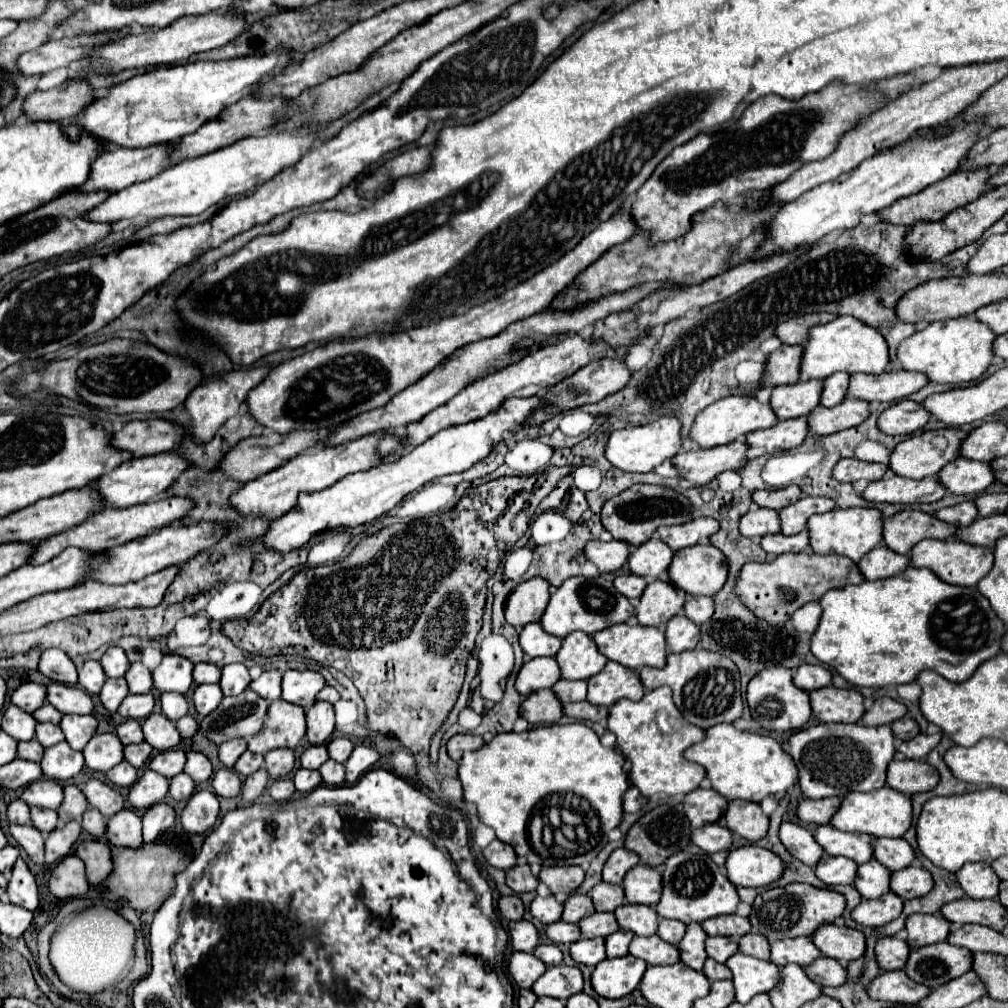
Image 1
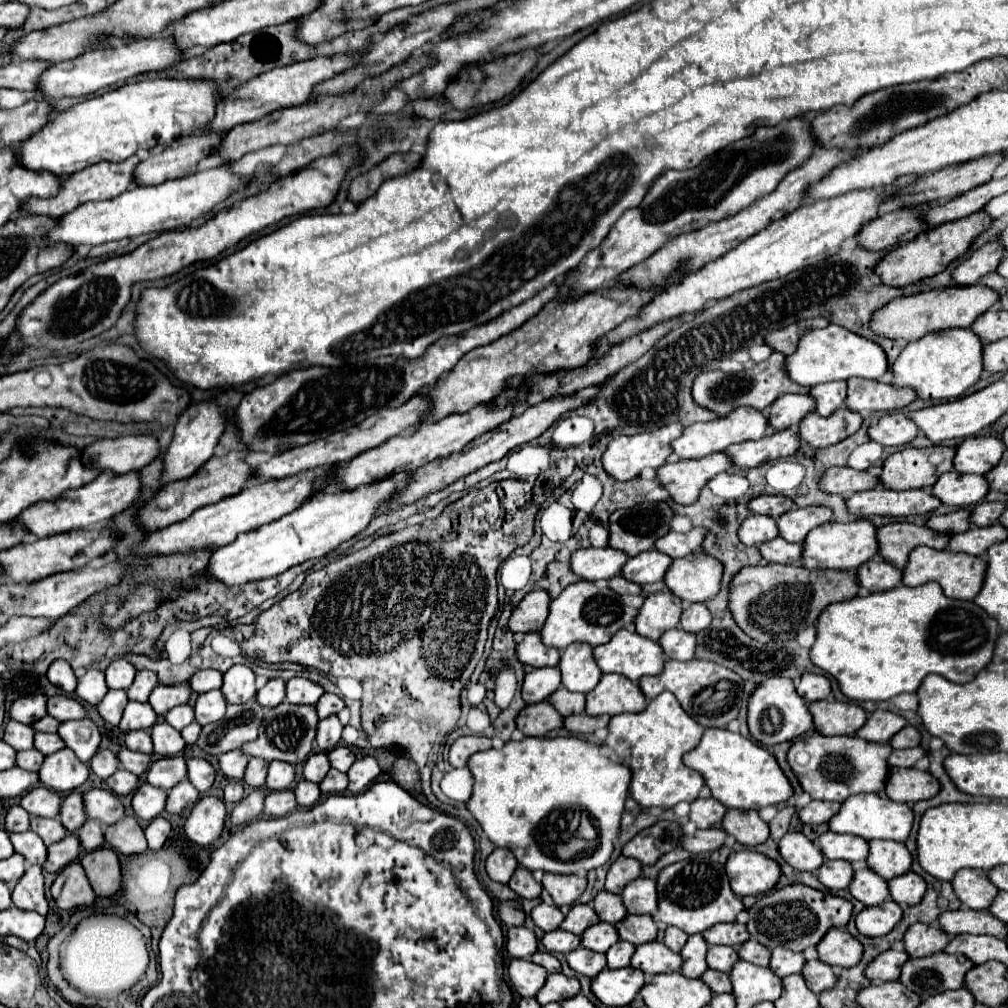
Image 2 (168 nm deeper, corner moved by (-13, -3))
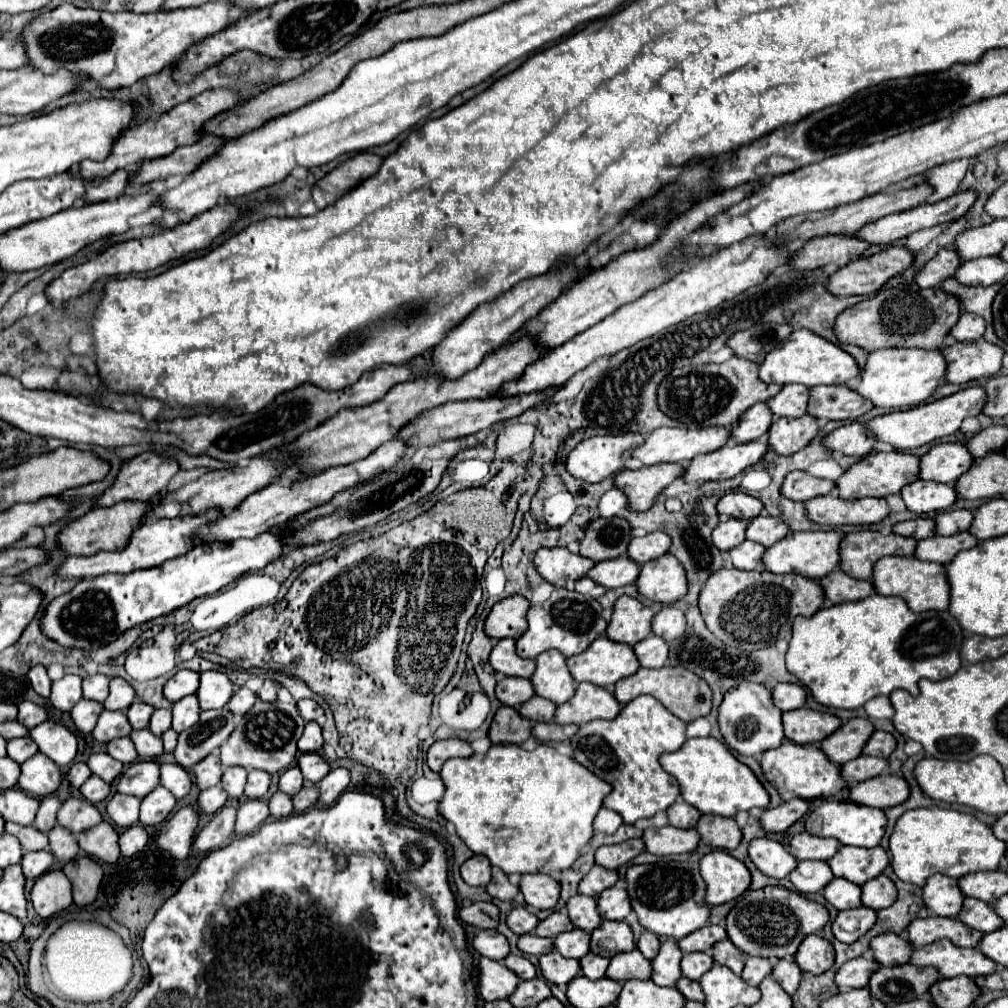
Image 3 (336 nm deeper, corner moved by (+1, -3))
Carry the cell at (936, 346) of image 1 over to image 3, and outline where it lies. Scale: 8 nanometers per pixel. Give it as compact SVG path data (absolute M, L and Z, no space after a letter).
M880 349L868 353L866 365L860 371L860 383L854 389L860 397L872 401L874 407L904 409L916 407L926 401L938 385L944 383L944 357L942 351L924 351L924 349Z

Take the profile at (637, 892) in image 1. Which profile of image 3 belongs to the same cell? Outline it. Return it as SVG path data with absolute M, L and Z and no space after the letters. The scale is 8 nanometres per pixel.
M610 887L598 897L598 913L602 919L622 921L630 911L632 911L630 899L624 889Z

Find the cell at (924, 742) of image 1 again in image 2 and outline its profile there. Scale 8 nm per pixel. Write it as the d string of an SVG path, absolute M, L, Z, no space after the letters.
M920 745L912 747L912 749L898 749L898 751L892 751L888 763L890 763L890 767L914 767L914 763L926 755L928 755L928 751Z

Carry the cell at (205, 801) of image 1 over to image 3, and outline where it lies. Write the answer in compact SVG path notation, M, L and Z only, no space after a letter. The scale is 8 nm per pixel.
M182 807L172 819L168 819L156 839L158 849L166 851L174 859L186 859L190 855L192 839L198 827L198 811L194 807Z

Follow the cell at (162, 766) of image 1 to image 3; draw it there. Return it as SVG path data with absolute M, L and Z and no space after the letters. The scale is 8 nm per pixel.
M136 761L120 777L116 791L132 797L146 797L160 783L160 767L154 761Z

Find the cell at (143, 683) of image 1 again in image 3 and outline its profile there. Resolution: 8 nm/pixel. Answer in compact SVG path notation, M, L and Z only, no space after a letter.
M120 677L110 679L110 695L104 701L104 709L108 711L126 711L136 699L134 689Z

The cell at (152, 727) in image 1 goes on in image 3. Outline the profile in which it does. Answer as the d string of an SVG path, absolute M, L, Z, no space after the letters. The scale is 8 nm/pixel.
M148 729L132 731L132 733L130 733L130 739L134 741L138 755L144 757L144 759L154 759L154 757L162 755L162 751L164 751L160 737L152 735Z

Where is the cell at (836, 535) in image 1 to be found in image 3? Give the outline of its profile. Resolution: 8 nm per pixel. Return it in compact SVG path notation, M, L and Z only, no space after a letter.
M800 531L800 533L788 533L782 541L768 547L764 551L762 563L770 573L784 575L784 573L798 573L802 577L808 577L812 581L820 581L826 577L832 569L838 567L840 555L838 545L842 541L842 535L838 531Z

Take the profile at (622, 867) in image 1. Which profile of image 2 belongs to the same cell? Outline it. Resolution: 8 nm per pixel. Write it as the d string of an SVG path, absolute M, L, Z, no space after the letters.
M618 857L610 869L608 869L608 875L606 875L606 891L612 891L612 893L622 893L622 889L626 887L626 883L638 879L642 875L642 863L640 861L634 861L632 857Z

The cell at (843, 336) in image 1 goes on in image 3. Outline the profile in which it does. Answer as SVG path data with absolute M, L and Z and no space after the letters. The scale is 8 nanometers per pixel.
M794 329L776 349L772 349L766 359L760 363L760 379L764 383L800 383L804 387L816 385L842 385L848 379L858 375L856 361L842 351L840 347L832 345L830 341L814 335L808 329Z

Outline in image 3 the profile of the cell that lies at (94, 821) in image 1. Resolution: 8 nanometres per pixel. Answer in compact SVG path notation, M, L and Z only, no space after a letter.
M60 825L50 829L48 839L50 839L50 853L60 863L68 863L68 861L72 861L80 853L76 837L68 829L62 829Z

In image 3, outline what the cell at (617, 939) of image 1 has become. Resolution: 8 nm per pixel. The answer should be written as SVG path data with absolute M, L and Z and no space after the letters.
M588 953L586 957L580 959L580 975L596 981L596 979L602 979L604 973L606 973L606 967L608 967L608 959L604 957L598 957L594 953Z

